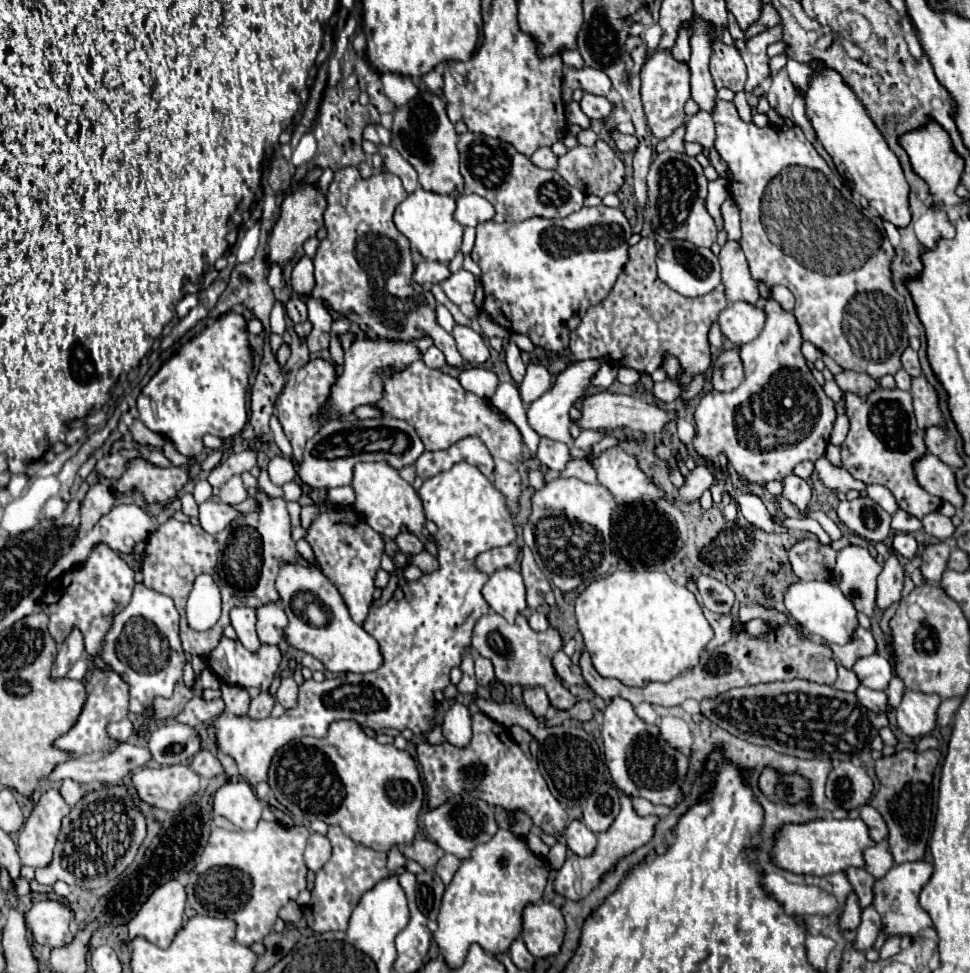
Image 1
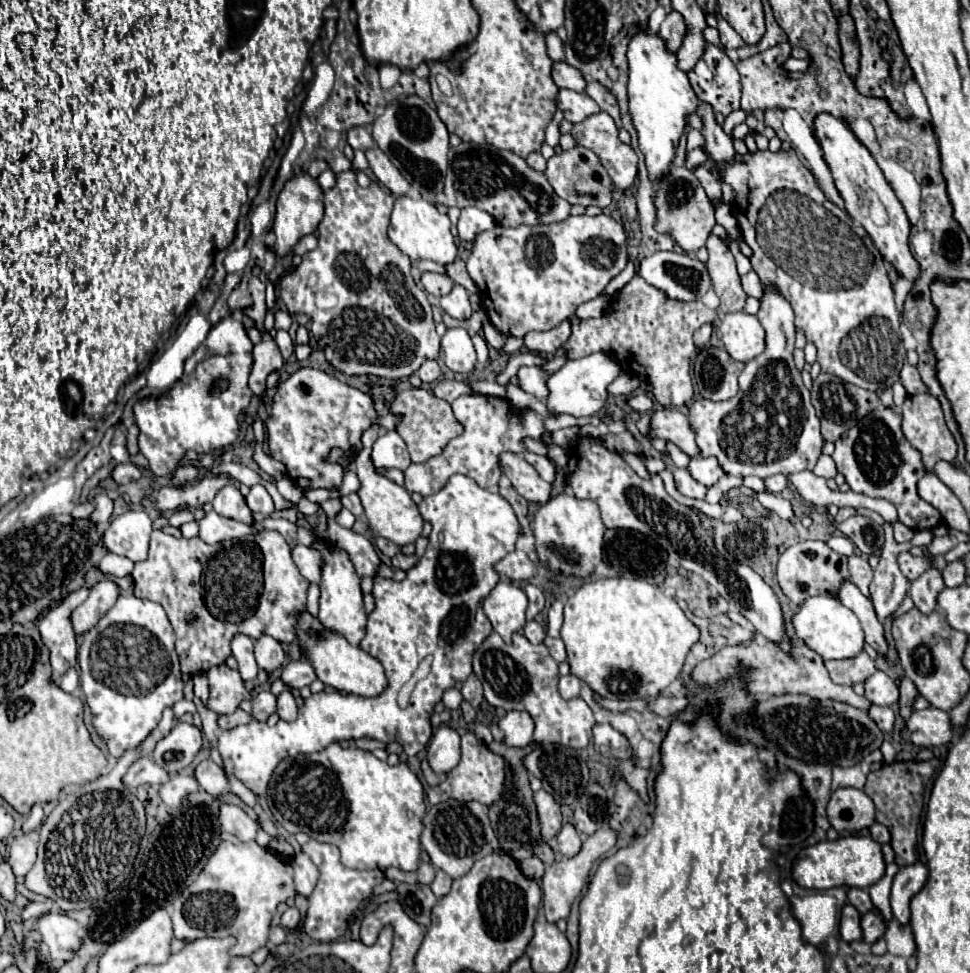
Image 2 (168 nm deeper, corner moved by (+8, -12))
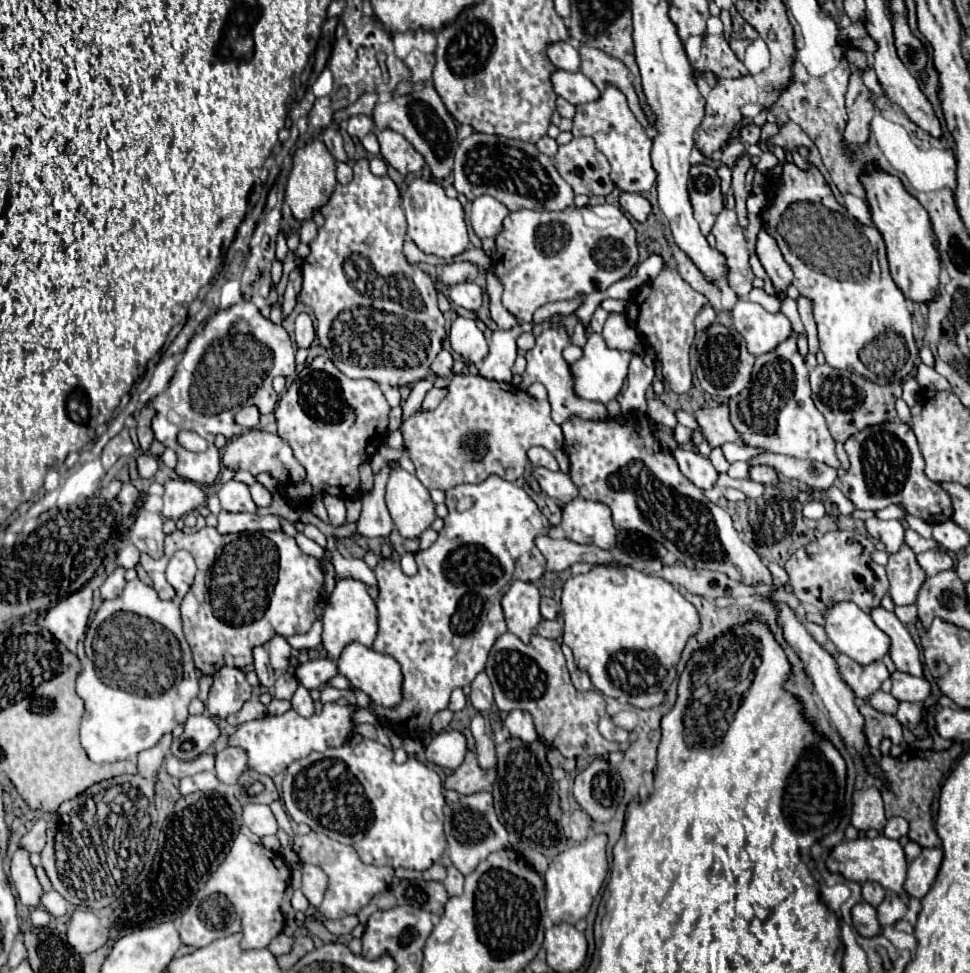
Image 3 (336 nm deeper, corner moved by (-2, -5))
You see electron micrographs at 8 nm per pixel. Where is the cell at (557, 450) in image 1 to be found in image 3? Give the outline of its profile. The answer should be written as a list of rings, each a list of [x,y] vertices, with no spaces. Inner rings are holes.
[[[531,447],[527,455],[529,455],[529,461],[531,461],[535,467],[545,467],[545,469],[549,469],[549,471],[557,471],[557,469],[559,469],[555,457],[553,457],[547,449],[543,449],[543,447]]]

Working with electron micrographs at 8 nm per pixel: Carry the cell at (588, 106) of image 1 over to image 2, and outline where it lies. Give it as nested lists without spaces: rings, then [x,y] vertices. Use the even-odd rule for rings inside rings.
[[[565,88],[559,90],[557,100],[559,100],[559,108],[565,114],[565,120],[573,124],[579,124],[585,118],[601,112],[601,108],[597,108],[597,104],[593,104],[593,100],[589,100],[587,94],[579,94],[573,90],[565,90]]]

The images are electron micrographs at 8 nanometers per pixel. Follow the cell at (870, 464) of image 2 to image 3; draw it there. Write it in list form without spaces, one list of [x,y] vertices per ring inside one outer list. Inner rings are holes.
[[[895,421],[865,429],[847,439],[847,455],[851,467],[845,475],[835,479],[835,487],[843,491],[843,495],[855,505],[855,509],[879,511],[895,503],[901,505],[909,515],[919,517],[931,525],[951,519],[951,497],[939,483],[931,481],[925,475],[923,457],[909,425]]]

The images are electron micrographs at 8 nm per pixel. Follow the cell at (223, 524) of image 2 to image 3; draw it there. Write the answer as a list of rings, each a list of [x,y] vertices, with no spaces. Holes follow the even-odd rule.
[[[221,511],[219,515],[219,533],[243,533],[246,531],[281,531],[281,519],[277,515],[259,517],[255,513],[227,513]]]

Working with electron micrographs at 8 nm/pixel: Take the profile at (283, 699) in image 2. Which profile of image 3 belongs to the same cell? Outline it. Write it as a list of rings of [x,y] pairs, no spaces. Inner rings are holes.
[[[303,685],[297,687],[291,703],[293,703],[293,709],[295,709],[301,717],[311,717],[311,715],[315,713],[315,703],[313,703],[309,691],[307,691]]]

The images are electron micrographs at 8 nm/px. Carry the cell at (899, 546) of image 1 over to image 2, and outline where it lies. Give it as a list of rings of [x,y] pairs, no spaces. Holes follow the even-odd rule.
[[[901,552],[901,554],[897,556],[897,564],[899,564],[903,576],[909,578],[909,580],[915,580],[921,572],[925,572],[925,568],[931,568],[927,556],[915,558],[915,556],[911,556],[909,552]]]

